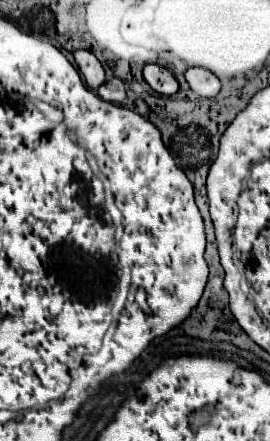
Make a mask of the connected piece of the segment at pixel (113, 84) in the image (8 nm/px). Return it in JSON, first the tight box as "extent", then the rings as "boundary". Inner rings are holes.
{"extent":[97,77,125,103],"boundary":[[[113,77],[109,81],[105,81],[99,89],[97,89],[99,97],[105,99],[105,101],[111,101],[111,103],[123,103],[125,99],[125,87],[123,87],[123,81]]]}

